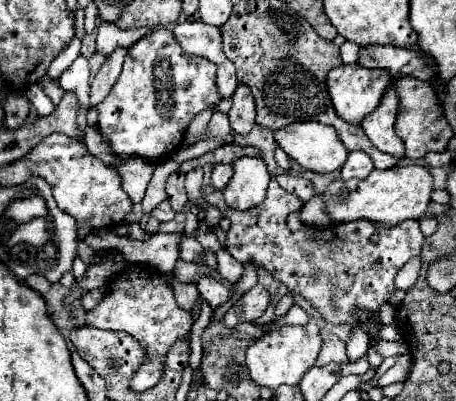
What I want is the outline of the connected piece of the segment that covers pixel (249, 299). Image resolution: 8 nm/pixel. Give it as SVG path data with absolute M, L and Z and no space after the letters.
M256 284L252 290L248 290L224 316L224 324L232 330L240 322L256 322L264 310L268 308L270 294L264 286Z

